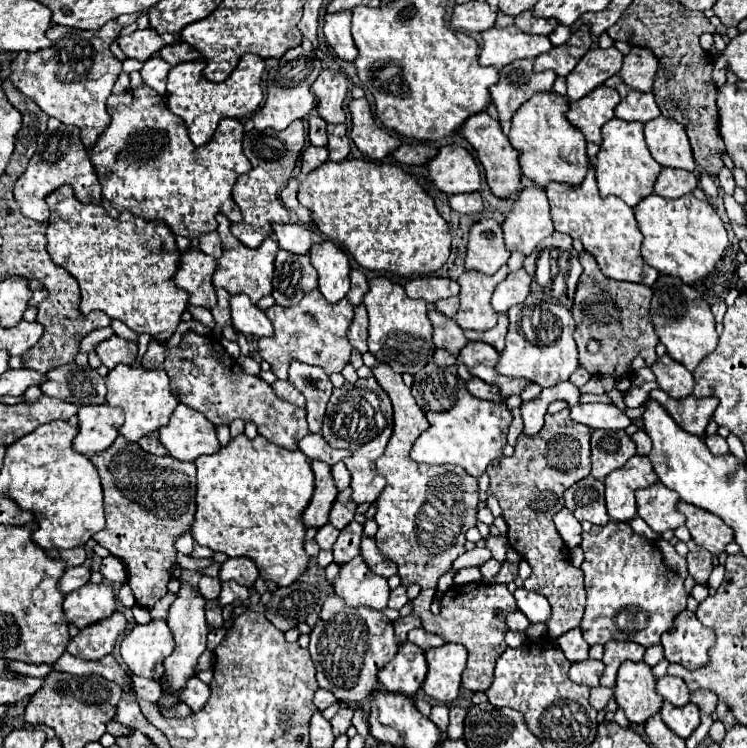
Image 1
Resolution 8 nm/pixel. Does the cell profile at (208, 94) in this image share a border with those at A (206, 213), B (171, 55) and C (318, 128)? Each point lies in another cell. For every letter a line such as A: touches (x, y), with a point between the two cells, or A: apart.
A: touches (187, 127)
B: touches (186, 61)
C: apart

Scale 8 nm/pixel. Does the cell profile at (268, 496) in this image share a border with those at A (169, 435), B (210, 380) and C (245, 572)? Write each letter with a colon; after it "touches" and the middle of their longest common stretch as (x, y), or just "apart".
A: touches (207, 454)
B: touches (276, 444)
C: touches (250, 559)

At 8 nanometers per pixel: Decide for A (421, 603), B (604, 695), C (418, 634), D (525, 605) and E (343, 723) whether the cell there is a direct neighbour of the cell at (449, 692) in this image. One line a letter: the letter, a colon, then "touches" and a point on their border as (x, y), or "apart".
A: touches (466, 660)
B: apart
C: touches (433, 647)
D: apart
E: apart

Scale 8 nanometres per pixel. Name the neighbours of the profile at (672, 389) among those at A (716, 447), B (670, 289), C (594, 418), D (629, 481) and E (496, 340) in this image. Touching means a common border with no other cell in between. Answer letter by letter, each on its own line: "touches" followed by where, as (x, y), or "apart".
A: apart
B: touches (679, 363)
C: apart
D: apart
E: apart

